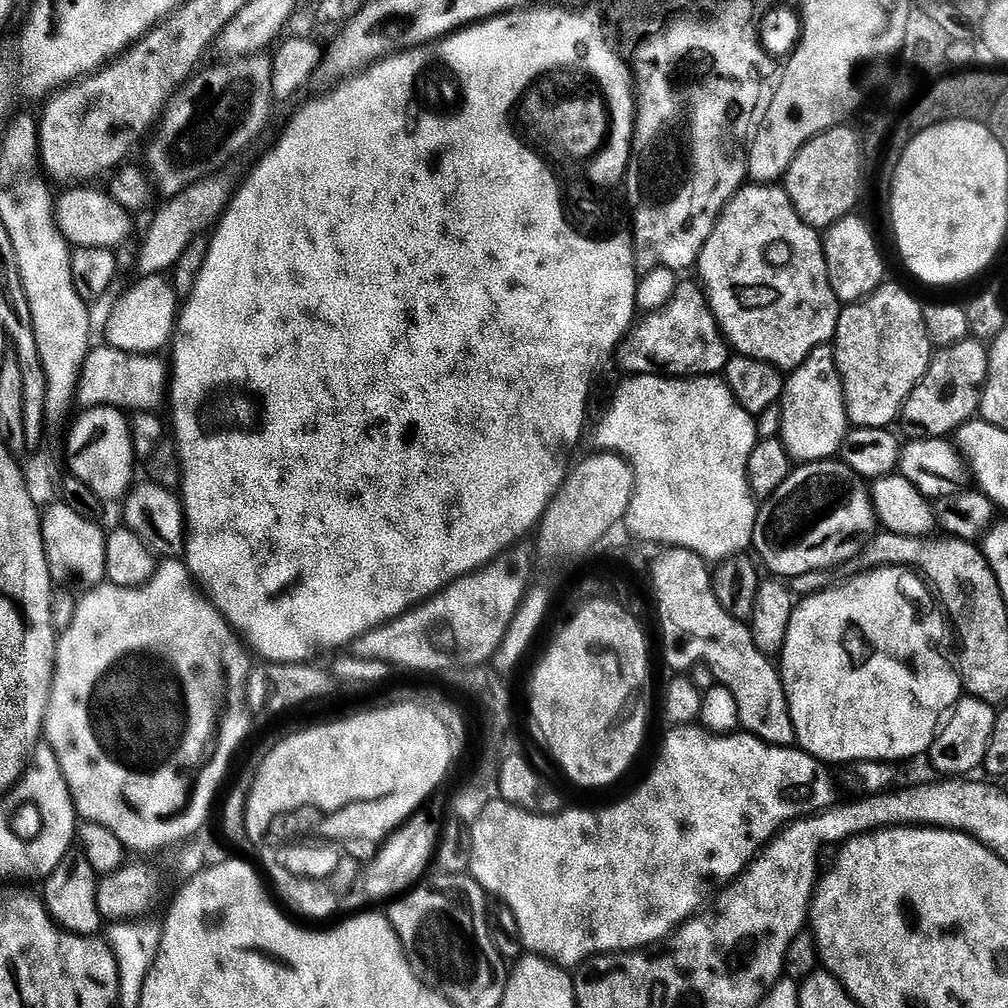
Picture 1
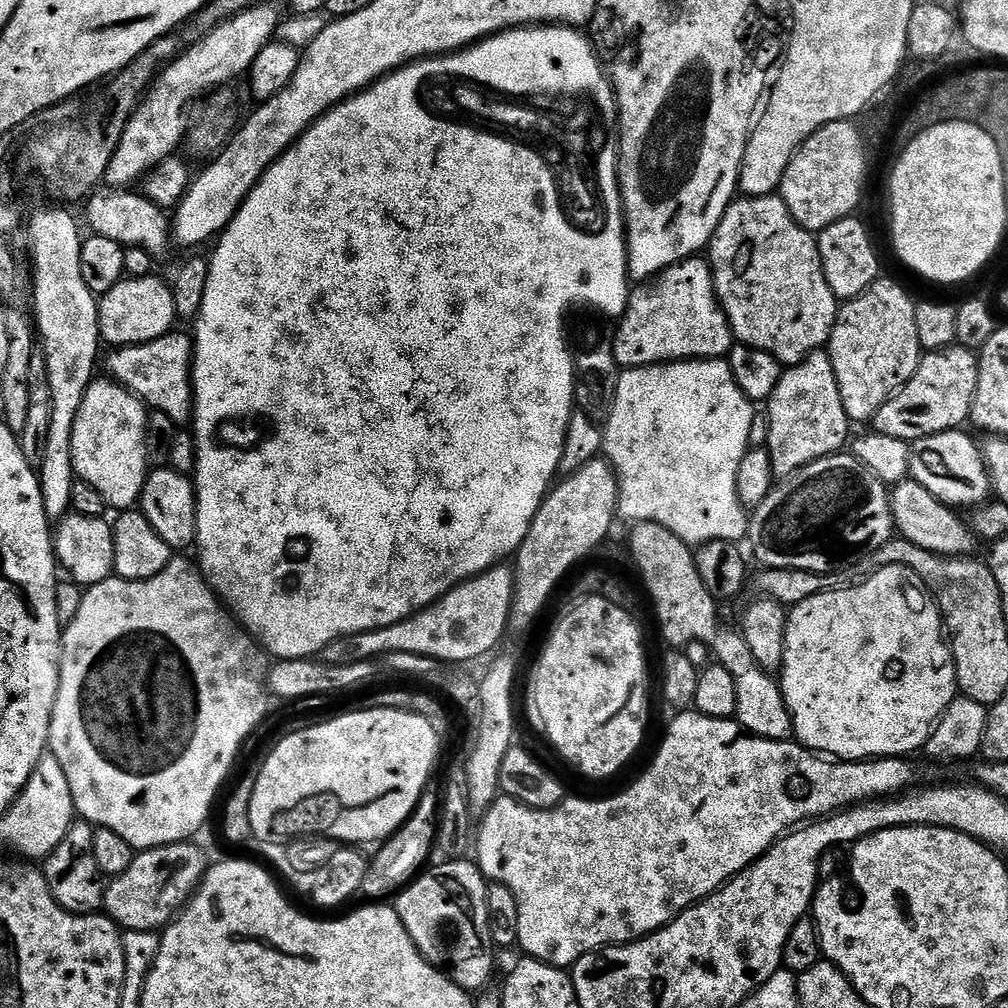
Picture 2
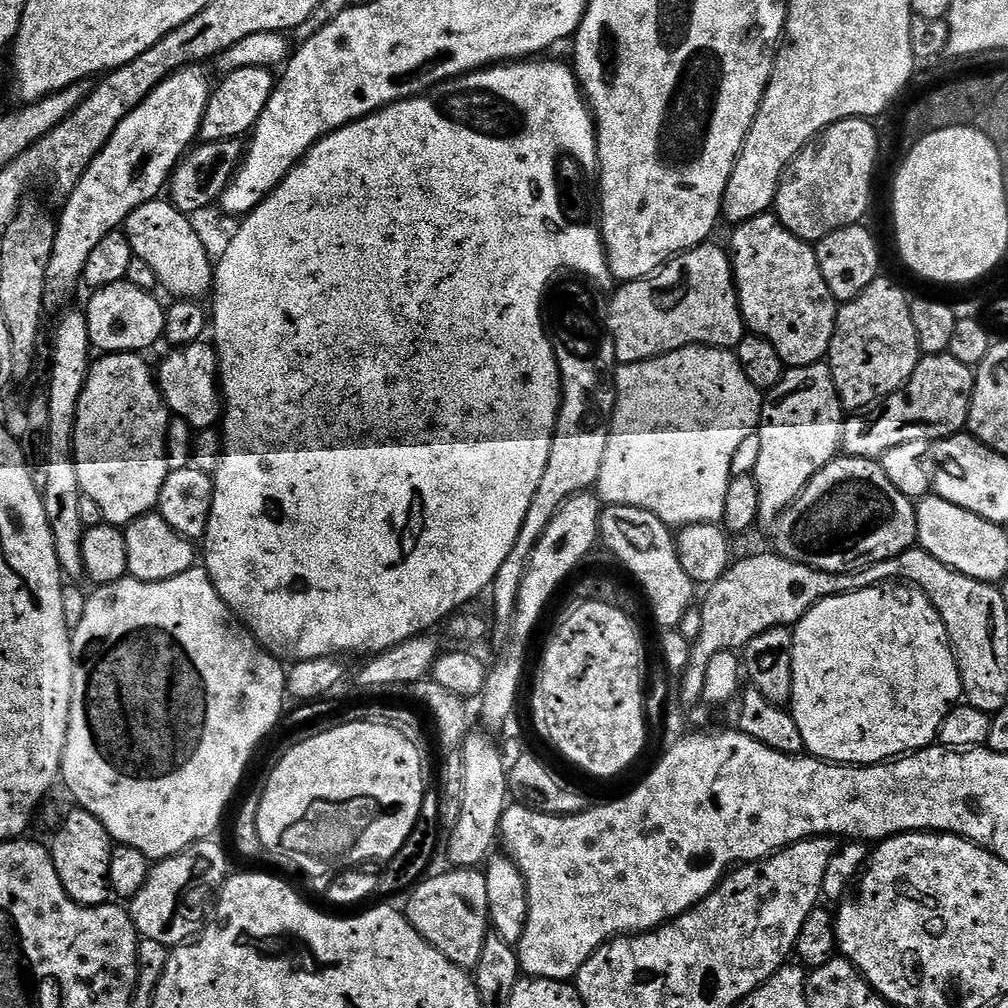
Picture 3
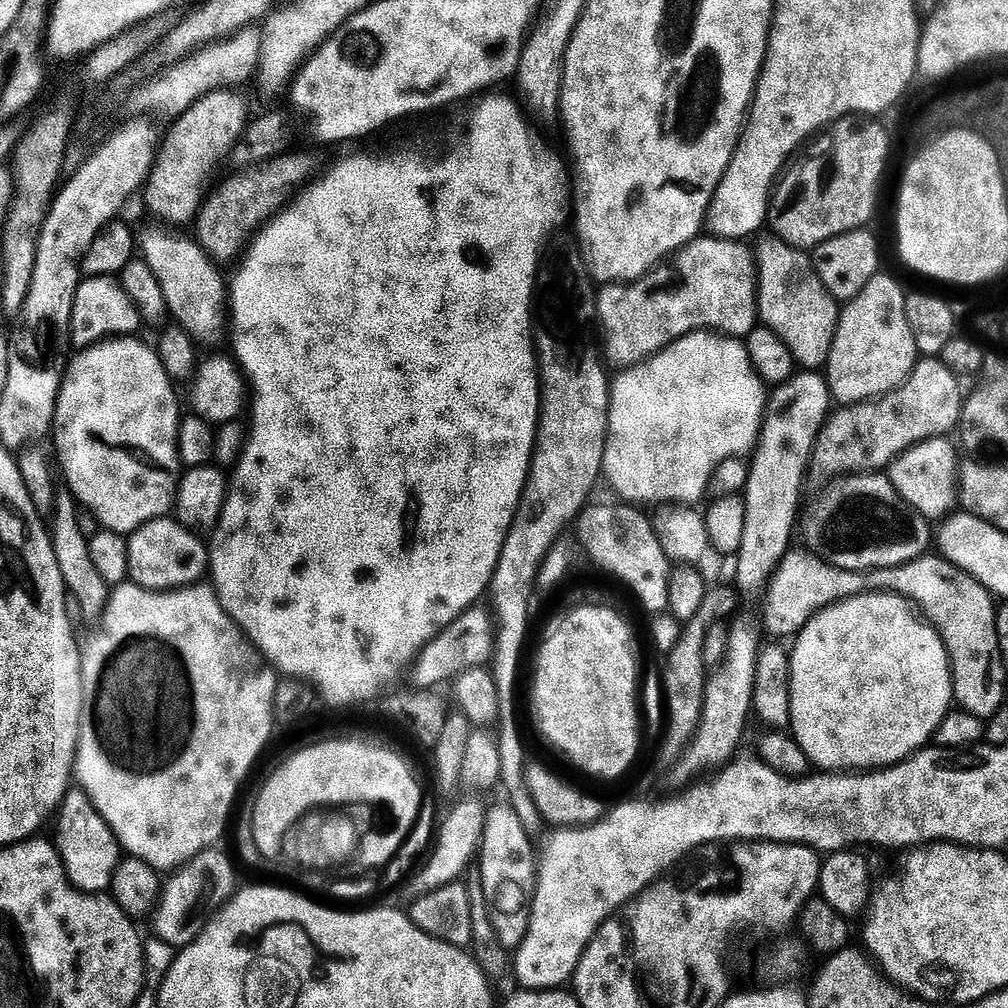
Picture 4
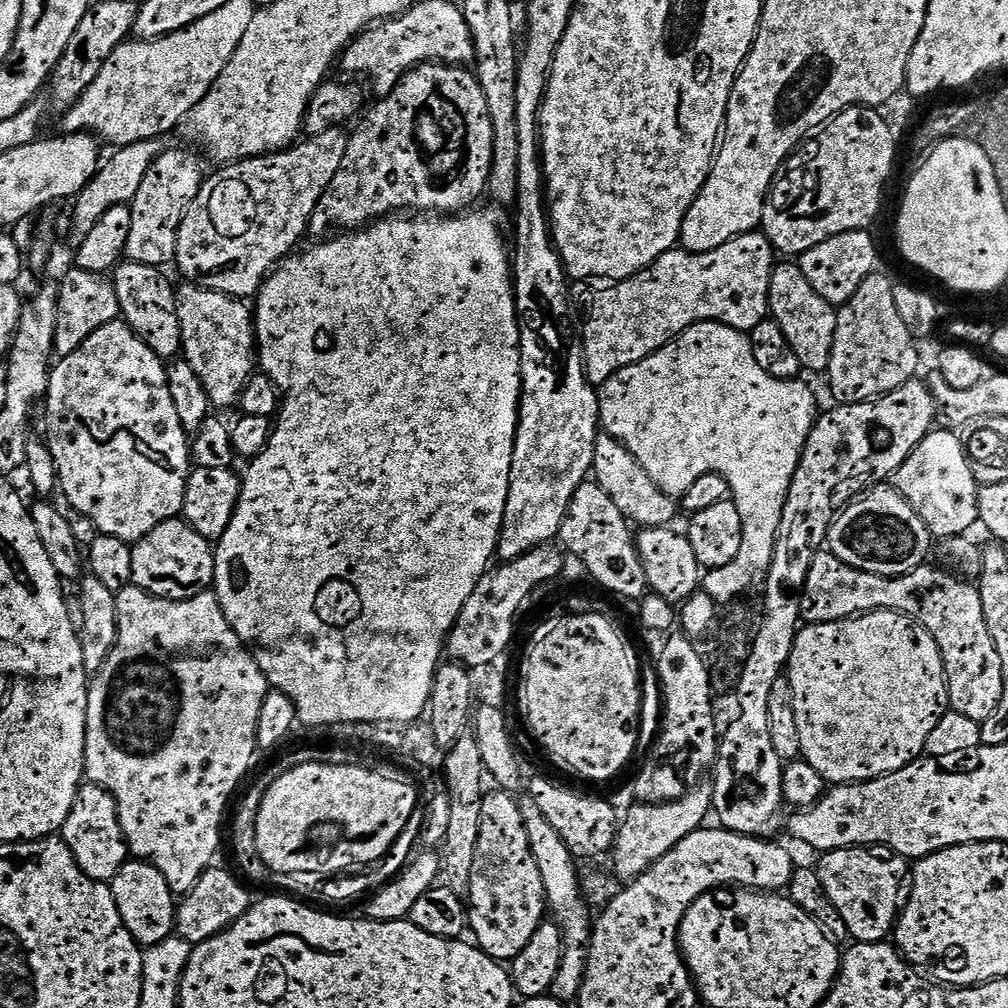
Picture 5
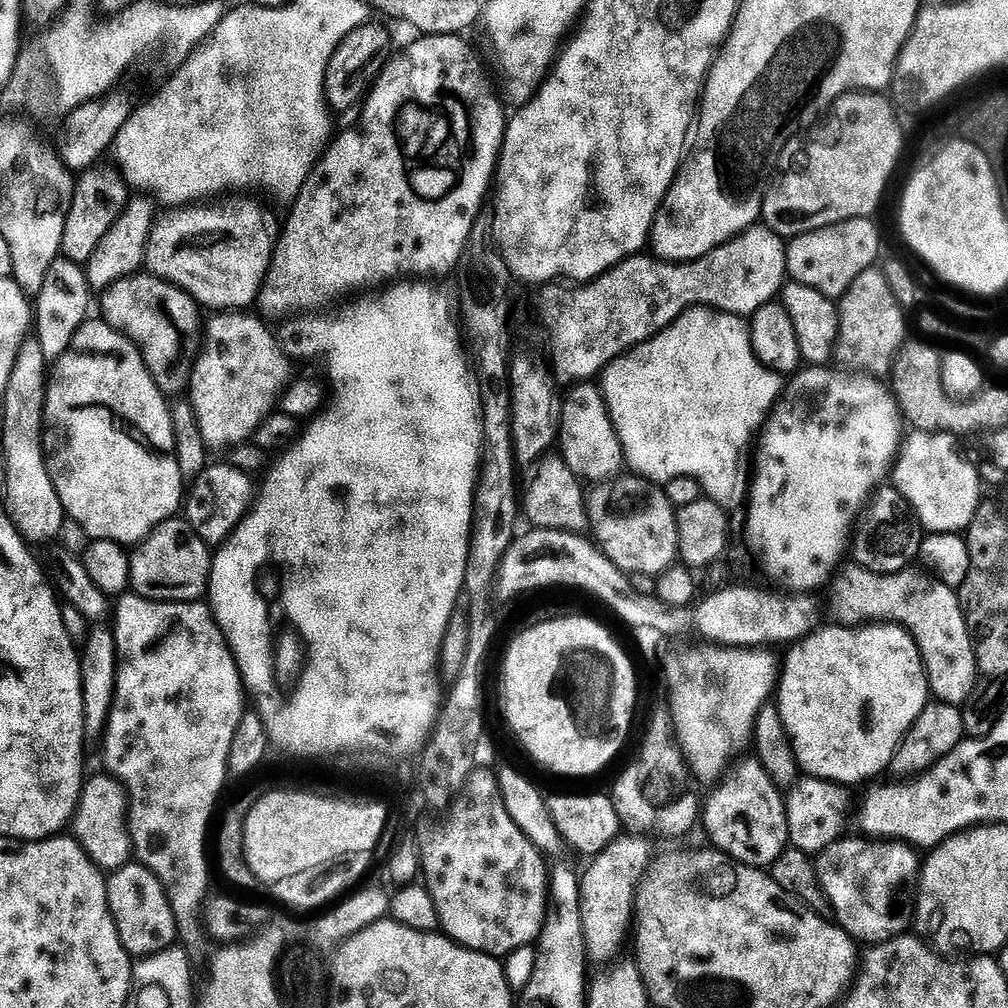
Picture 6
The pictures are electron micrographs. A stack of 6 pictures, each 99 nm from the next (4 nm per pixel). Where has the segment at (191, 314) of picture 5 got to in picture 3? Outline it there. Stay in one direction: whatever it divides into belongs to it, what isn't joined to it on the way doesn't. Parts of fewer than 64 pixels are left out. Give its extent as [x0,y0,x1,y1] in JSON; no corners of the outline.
[122,198,214,302]

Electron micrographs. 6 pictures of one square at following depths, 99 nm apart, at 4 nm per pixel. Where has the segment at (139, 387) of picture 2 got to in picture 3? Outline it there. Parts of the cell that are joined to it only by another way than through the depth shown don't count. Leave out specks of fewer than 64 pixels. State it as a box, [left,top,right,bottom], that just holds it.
[155,342,222,430]

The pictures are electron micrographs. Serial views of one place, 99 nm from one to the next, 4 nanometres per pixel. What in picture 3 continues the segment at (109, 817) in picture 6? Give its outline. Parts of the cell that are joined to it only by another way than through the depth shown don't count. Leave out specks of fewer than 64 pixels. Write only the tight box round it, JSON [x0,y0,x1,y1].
[50,806,114,908]

